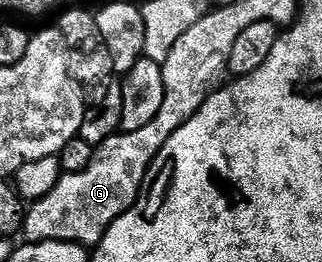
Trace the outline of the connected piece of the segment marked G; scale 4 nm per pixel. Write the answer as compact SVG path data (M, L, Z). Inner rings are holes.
M164 63L162 67L165 94L162 108L154 115L153 122L140 131L118 131L101 145L95 146L92 162L86 171L63 174L47 195L33 200L24 215L22 237L25 242L35 243L49 238L70 241L77 236L75 233L81 233L99 243L104 238L104 232L140 198L140 191L148 179L148 168L162 151L166 139L170 139L178 127L197 113L206 95L204 77L200 77L200 81L196 81L196 77L192 77L192 81L176 81L176 73L168 73L168 66ZM140 132L144 133L144 137L140 137Z

